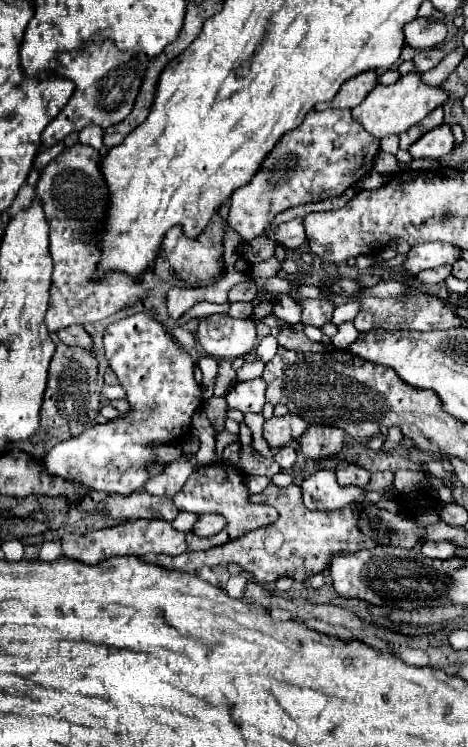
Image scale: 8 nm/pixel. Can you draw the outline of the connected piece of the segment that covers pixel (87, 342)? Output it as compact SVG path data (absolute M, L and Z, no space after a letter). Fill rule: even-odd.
M69 326L57 332L59 340L65 342L67 346L77 346L77 348L91 348L93 340L91 336L83 330L83 326Z

